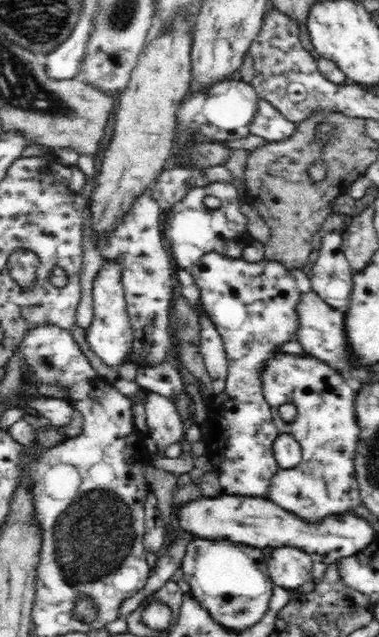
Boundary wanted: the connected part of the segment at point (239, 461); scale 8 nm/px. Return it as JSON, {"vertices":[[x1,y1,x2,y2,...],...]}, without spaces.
{"vertices":[[220,252,201,256,193,264,191,276,200,288,200,303,224,340,228,361,224,389,210,397,207,410,206,421,211,423,206,440,209,461,219,476,224,493,243,497,267,497,271,482,281,467,273,454,273,443,278,437,279,429,273,422,270,404,262,392,262,373,269,360,278,353,283,353,280,347,284,347,288,341,298,340,298,331,301,329,298,305,301,305,302,297,313,291,311,279,302,268,290,268,281,261,263,258,250,263,242,256,233,258]]}

